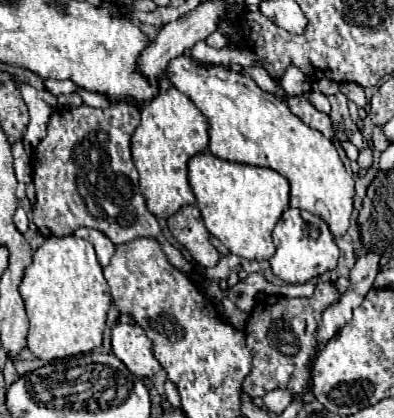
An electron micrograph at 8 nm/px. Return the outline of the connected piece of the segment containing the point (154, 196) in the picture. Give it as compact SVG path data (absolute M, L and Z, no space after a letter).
M177 88L159 92L141 108L141 124L131 138L133 162L139 172L139 190L155 218L171 218L183 206L195 204L195 194L187 180L187 164L209 146L209 122L201 110Z

